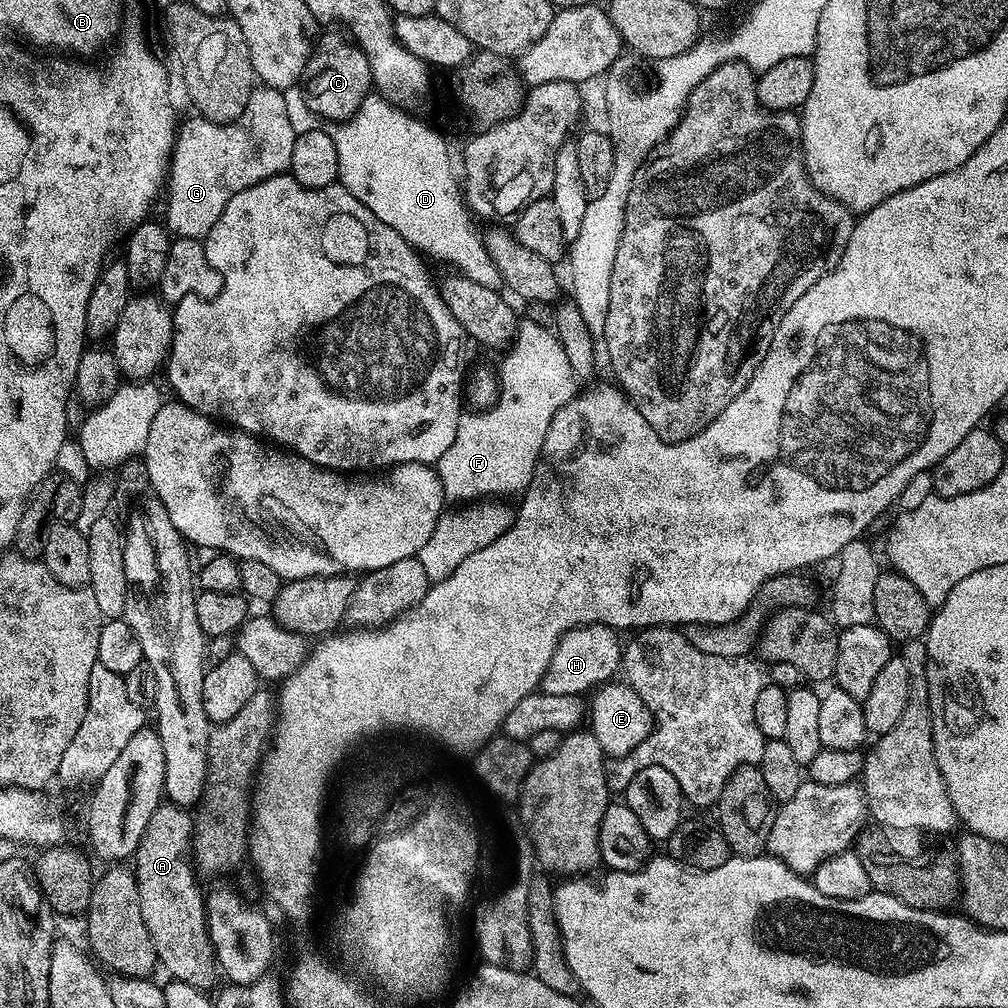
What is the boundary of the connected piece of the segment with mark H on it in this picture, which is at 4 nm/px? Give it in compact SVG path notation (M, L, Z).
M583 624L580 628L572 628L568 631L554 650L554 658L550 658L550 666L542 681L543 691L550 694L570 694L583 697L584 692L591 693L611 681L622 668L622 640L616 636L619 636L617 629L608 628L604 624Z

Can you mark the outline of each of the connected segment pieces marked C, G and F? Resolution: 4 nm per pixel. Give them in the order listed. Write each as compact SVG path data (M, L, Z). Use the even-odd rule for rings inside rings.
M323 32L319 33L304 68L302 91L310 110L321 121L349 120L373 91L370 62L355 39L340 32Z
M257 86L253 88L250 94L250 102L246 102L246 110L242 110L242 114L237 120L232 120L229 124L218 124L215 120L205 120L203 116L193 115L193 120L188 120L179 125L176 133L176 146L172 149L172 159L170 161L170 171L166 176L166 194L168 190L168 220L166 219L166 227L173 237L181 240L199 240L203 241L204 237L210 234L210 230L214 230L214 222L218 222L218 218L222 218L222 210L226 210L226 202L230 202L230 198L234 198L234 194L238 194L242 190L246 190L250 186L254 186L258 182L268 180L271 176L279 176L287 173L292 167L292 155L294 154L294 142L298 133L294 130L294 126L290 126L290 117L286 115L286 102L284 101L283 91L279 88L270 88L267 86Z
M521 319L514 339L504 354L504 361L498 367L499 395L496 403L490 408L469 411L469 416L468 413L461 415L458 434L454 434L450 450L446 450L434 466L442 482L445 501L476 502L481 498L502 498L498 496L519 497L536 472L540 451L546 442L546 430L550 430L554 414L578 394L576 375L574 370L570 370L566 350L562 350L562 342L555 331L542 329L535 322Z

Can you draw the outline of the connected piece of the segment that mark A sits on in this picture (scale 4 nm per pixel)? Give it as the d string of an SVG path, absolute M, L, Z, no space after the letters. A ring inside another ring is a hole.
M171 802L161 803L154 810L136 848L134 871L142 902L142 922L146 922L146 930L150 930L159 967L165 968L171 979L212 990L217 987L216 976L218 980L216 952L208 937L208 913L204 910L206 896L203 891L200 893L197 869L190 859L194 820L184 812L187 811L183 807Z

